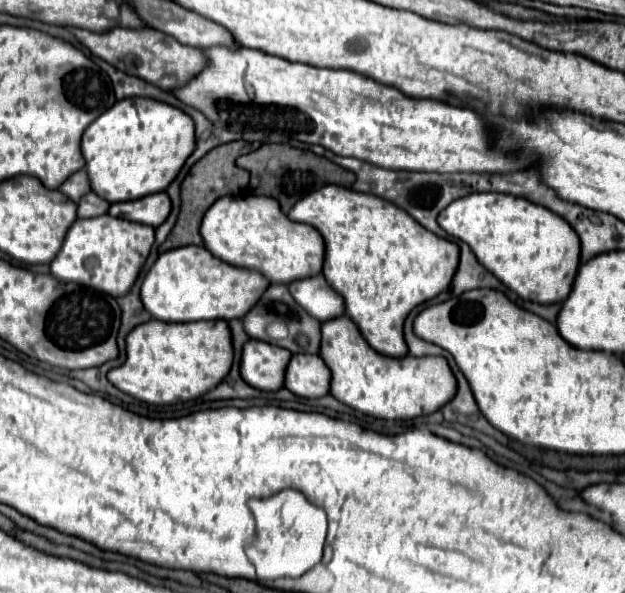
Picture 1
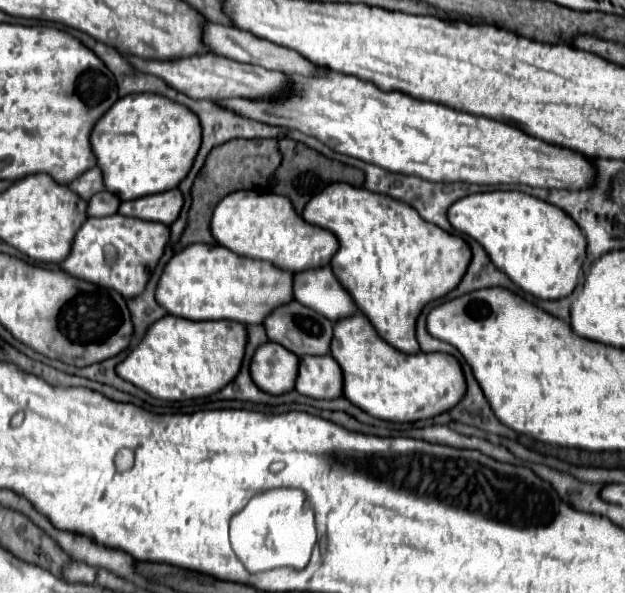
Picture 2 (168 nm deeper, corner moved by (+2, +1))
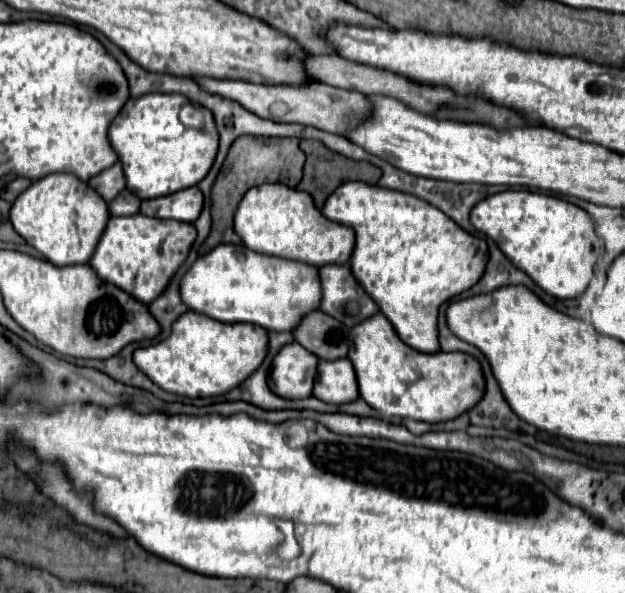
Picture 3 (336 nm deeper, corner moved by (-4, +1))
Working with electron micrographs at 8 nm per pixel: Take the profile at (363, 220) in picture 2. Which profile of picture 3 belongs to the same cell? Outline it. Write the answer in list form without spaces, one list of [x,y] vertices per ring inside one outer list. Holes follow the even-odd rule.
[[[362,181],[342,183],[324,203],[322,215],[334,223],[352,227],[356,231],[356,247],[350,257],[350,269],[364,291],[376,301],[386,319],[394,325],[398,337],[412,349],[422,353],[436,353],[438,345],[438,307],[470,289],[484,273],[488,261],[488,245],[464,229],[460,229],[452,219],[444,217],[436,207],[426,201],[412,197],[408,193],[390,191],[378,185],[368,185]]]

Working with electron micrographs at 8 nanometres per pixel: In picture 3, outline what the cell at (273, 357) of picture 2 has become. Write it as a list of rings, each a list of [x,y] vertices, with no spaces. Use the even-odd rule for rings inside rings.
[[[284,345],[272,361],[268,385],[272,393],[284,399],[304,399],[312,395],[318,357],[302,345]]]

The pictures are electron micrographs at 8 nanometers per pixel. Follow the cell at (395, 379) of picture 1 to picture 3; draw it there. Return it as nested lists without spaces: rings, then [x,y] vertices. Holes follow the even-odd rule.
[[[376,313],[350,329],[350,353],[358,377],[360,397],[374,409],[426,423],[448,421],[472,409],[484,395],[480,363],[466,353],[424,355],[400,341],[390,321]]]

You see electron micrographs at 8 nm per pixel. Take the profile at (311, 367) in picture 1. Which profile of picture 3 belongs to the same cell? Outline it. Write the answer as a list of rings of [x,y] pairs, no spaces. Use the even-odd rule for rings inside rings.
[[[348,359],[320,361],[312,393],[316,399],[334,405],[342,405],[358,399],[356,375],[352,363]]]

